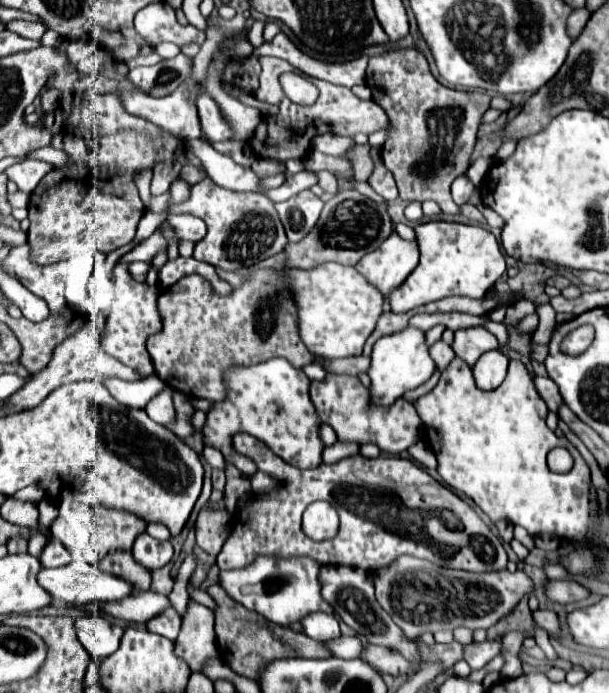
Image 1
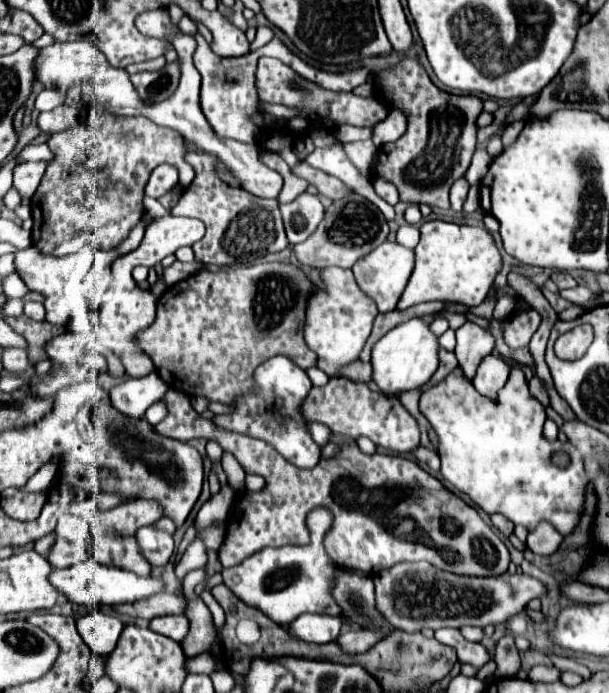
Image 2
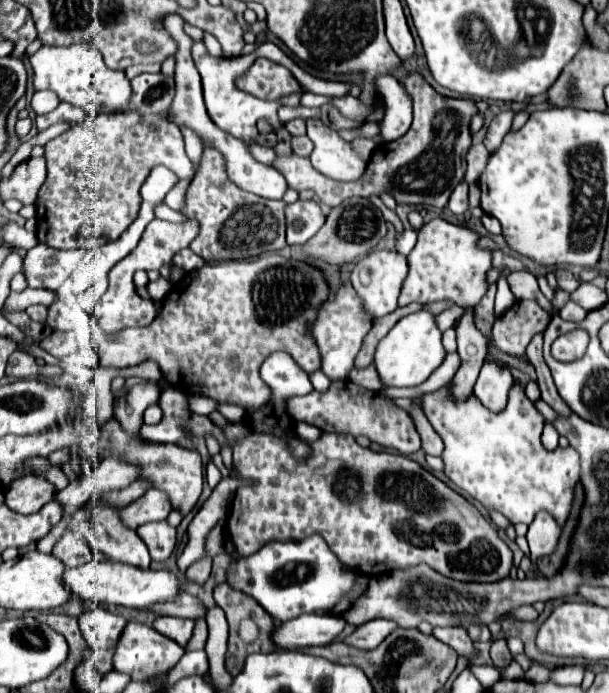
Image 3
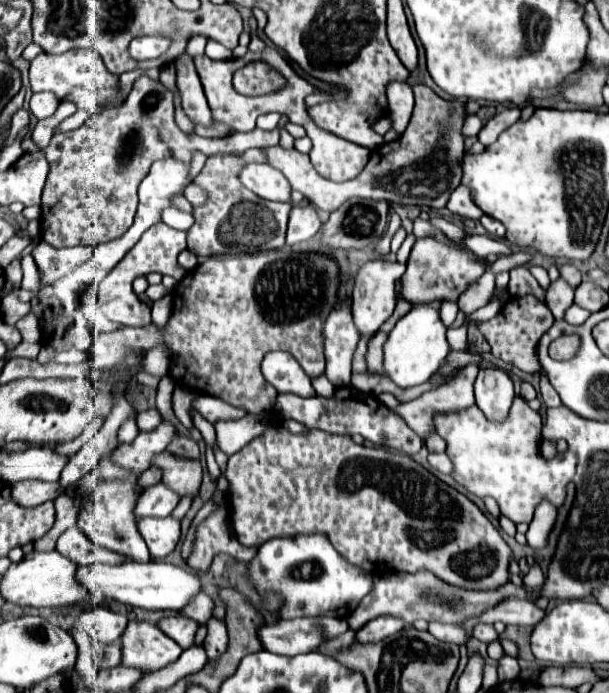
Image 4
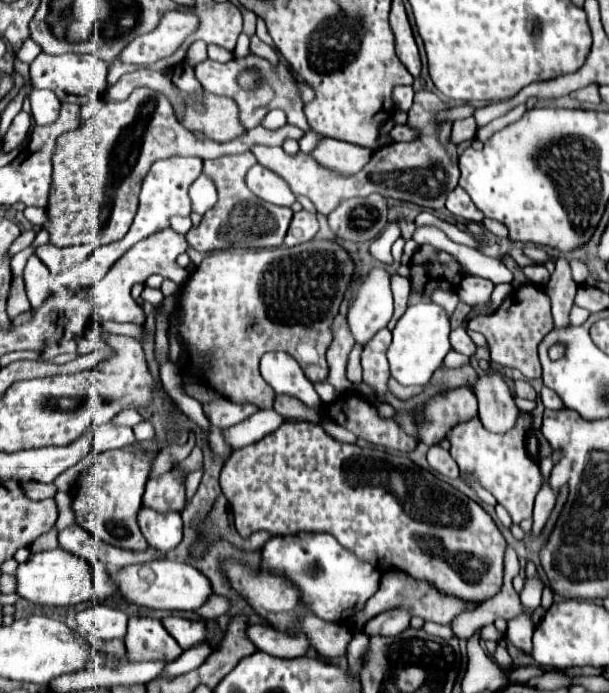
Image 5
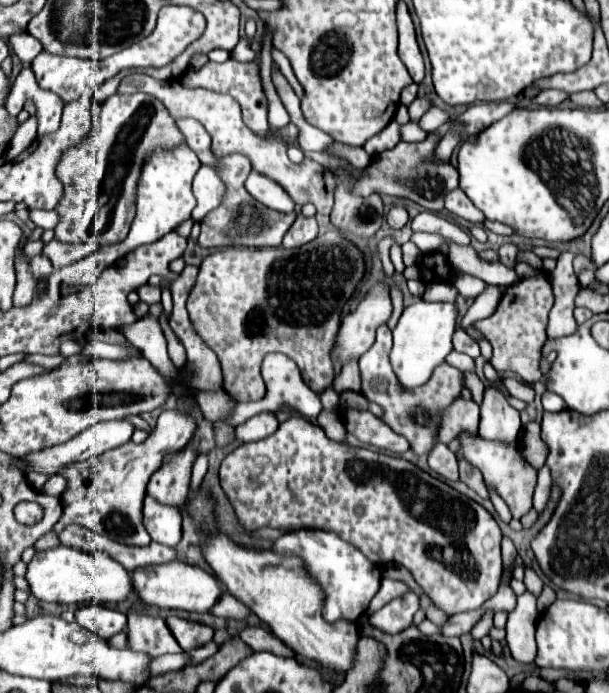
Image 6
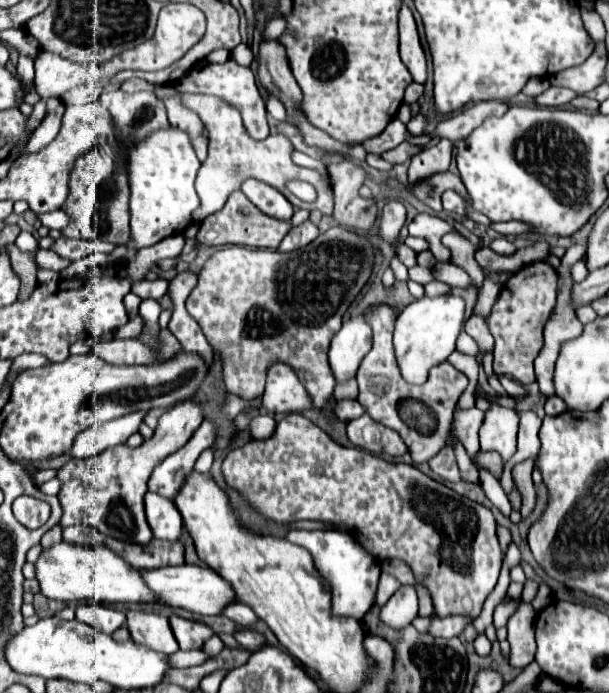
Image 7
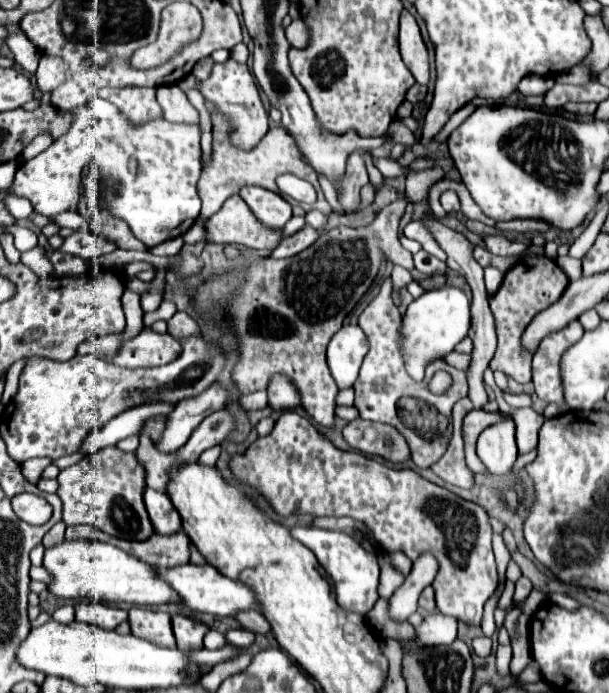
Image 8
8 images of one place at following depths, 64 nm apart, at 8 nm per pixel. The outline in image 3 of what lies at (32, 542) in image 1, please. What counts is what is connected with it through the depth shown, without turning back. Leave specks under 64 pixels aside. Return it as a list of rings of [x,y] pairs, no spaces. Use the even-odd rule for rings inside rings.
[[[66,510],[64,512],[64,516],[62,516],[62,520],[44,536],[44,538],[40,538],[38,542],[36,542],[36,548],[40,550],[40,552],[44,552],[44,554],[50,554],[52,552],[52,548],[54,548],[54,544],[58,542],[58,538],[62,536],[62,532],[68,528],[68,524],[70,524],[70,520],[72,520],[72,514]]]

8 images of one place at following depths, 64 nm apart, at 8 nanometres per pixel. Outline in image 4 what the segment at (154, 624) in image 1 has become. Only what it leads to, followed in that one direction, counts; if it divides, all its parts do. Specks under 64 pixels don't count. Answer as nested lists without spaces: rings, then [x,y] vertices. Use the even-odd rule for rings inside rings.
[[[168,616],[168,618],[162,618],[158,622],[158,626],[162,628],[164,634],[168,634],[184,650],[194,644],[194,636],[196,636],[196,632],[200,628],[200,624],[196,624],[196,620],[184,618],[184,616]]]

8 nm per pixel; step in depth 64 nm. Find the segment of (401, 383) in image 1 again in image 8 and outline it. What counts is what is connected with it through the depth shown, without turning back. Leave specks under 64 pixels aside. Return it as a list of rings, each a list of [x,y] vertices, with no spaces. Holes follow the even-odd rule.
[[[444,286],[440,290],[424,292],[420,298],[412,300],[402,318],[402,338],[408,374],[416,382],[420,382],[424,378],[424,368],[432,360],[452,352],[454,346],[468,336],[470,320],[470,300],[458,286]]]

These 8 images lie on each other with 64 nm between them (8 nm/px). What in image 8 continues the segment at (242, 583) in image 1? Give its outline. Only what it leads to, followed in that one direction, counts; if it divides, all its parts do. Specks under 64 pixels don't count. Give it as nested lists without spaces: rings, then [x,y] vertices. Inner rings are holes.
[[[296,526],[296,528],[292,528],[292,536],[316,554],[322,568],[334,580],[336,600],[342,608],[346,608],[350,612],[360,612],[360,614],[368,614],[372,610],[372,606],[378,600],[378,560],[376,560],[376,554],[366,552],[352,536],[348,536],[344,532],[336,532],[336,530]]]

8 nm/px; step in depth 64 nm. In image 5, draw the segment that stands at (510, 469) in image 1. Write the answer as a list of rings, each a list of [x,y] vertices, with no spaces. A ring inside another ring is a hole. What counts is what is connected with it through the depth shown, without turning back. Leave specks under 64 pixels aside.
[[[520,412],[520,418],[516,422],[516,428],[508,434],[492,434],[492,432],[486,432],[480,424],[478,418],[470,420],[470,422],[462,422],[458,426],[454,426],[450,432],[448,432],[448,440],[452,444],[450,448],[450,454],[452,458],[458,462],[460,466],[460,474],[464,478],[464,474],[468,472],[474,480],[478,480],[512,516],[512,522],[522,522],[524,518],[530,518],[532,516],[532,504],[534,504],[534,496],[536,492],[540,490],[542,486],[542,476],[540,476],[540,470],[538,470],[538,464],[528,456],[526,452],[526,434],[530,430],[530,416]],[[562,460],[560,464],[556,464],[552,468],[552,474],[550,474],[550,486],[552,486],[552,490],[558,492],[558,488],[568,482],[568,476],[570,476],[570,460]]]

